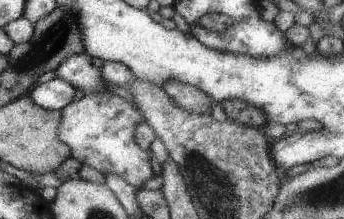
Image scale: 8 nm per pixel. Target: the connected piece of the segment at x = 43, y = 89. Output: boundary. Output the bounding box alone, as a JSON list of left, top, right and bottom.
[29,78,75,111]

